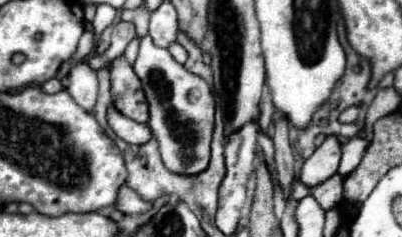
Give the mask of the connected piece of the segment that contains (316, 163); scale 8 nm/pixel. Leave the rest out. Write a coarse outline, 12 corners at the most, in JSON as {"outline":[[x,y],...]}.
{"outline":[[335,136],[305,160],[299,180],[309,188],[337,174]]}

